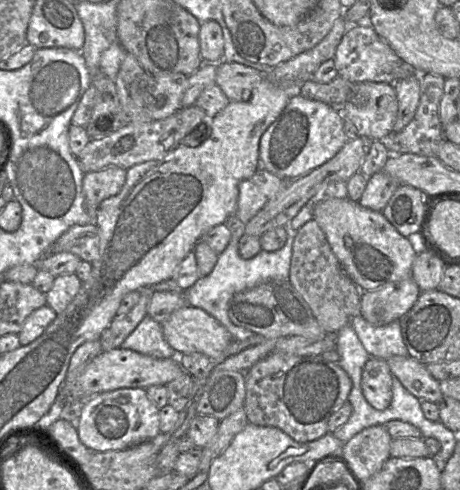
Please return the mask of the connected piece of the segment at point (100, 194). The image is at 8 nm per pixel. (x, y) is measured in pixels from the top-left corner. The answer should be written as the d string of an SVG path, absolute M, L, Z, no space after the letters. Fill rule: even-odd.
M110 166L100 171L84 173L82 180L82 192L85 198L85 207L89 212L89 214L93 216L93 221L99 204L106 198L114 196L117 193L119 193L125 183L125 180L126 180L126 170L117 166Z

